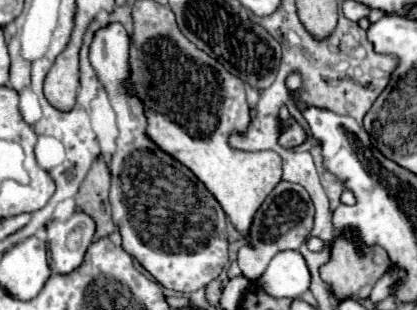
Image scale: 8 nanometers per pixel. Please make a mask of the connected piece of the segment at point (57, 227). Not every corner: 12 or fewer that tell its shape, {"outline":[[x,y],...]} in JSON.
{"outline":[[75,212],[47,226],[53,274],[75,270],[93,242],[95,220]]}

